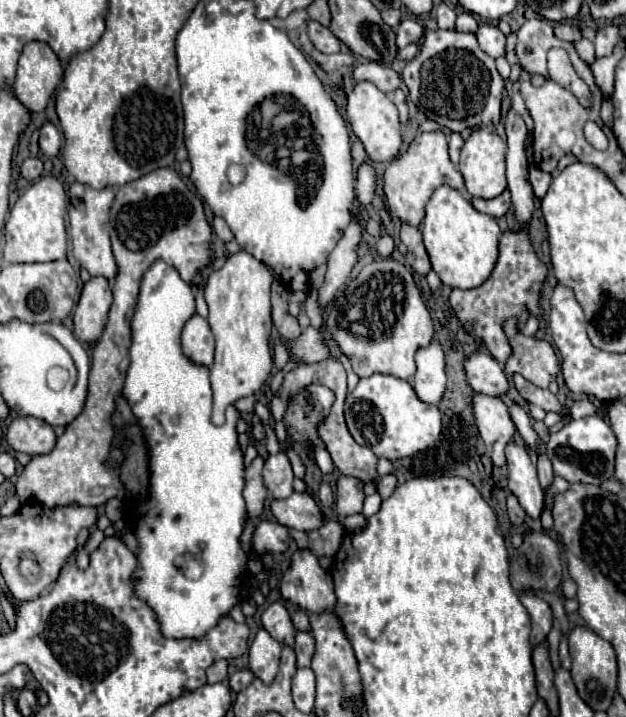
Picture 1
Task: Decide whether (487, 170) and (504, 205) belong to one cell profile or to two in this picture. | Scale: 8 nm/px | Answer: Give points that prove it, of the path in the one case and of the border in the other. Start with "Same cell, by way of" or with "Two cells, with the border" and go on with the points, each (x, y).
Two cells, with the border (469, 197), (478, 197), (485, 199), (495, 198), (496, 196), (500, 196), (500, 194), (502, 194), (502, 192), (504, 192), (504, 190), (507, 189)

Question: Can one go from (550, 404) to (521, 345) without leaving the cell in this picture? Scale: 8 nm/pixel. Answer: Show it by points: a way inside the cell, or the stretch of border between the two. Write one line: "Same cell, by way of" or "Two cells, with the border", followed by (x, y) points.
Two cells, with the border (512, 375), (518, 373), (519, 375), (524, 376), (524, 378), (526, 378), (526, 380), (529, 380), (532, 384), (535, 384), (540, 388), (548, 389)

